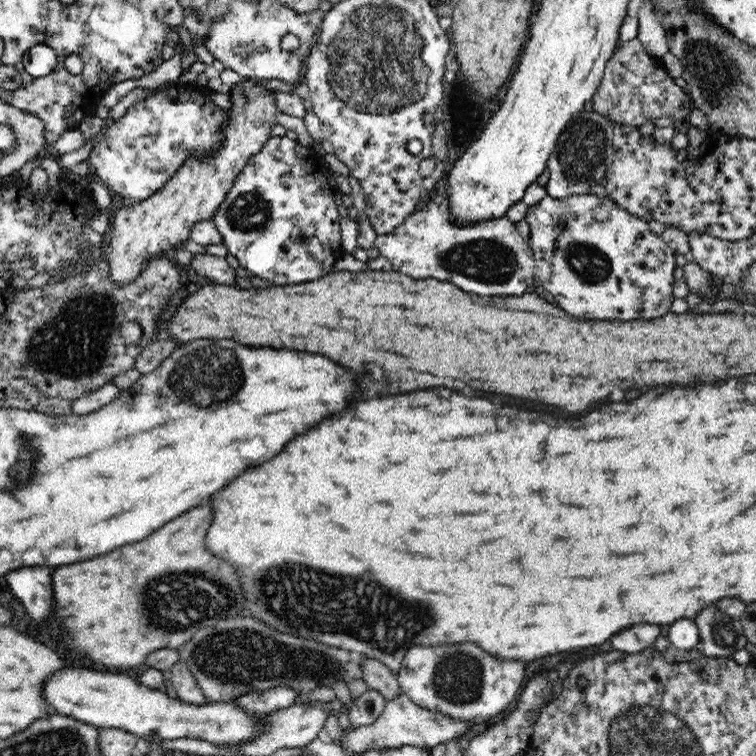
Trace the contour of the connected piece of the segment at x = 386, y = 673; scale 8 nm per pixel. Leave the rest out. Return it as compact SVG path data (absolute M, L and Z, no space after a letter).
M364 656L361 666L361 678L370 689L382 693L386 700L395 699L402 693L396 675L382 662Z

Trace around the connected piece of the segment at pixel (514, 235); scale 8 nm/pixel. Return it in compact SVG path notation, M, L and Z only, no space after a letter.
M431 201L426 209L413 212L392 232L378 235L375 248L379 254L388 258L396 271L415 279L434 278L456 284L466 292L480 296L520 296L531 291L534 278L534 257L529 241L526 242L516 229L516 223L502 216L490 222L476 223L472 227L453 226L449 222L449 211L446 201L441 204Z

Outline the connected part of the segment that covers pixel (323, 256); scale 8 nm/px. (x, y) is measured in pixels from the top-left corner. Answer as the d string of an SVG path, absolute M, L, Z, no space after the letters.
M287 135L270 137L267 143L260 149L260 152L251 156L250 160L244 165L242 172L240 172L237 180L232 185L230 192L224 198L225 201L220 204L211 219L214 221L218 231L222 233L224 245L228 248L229 254L235 256L239 260L241 267L248 270L252 276L258 276L262 279L264 278L264 280L272 280L276 285L307 283L330 274L334 264L336 264L336 261L344 253L340 240L341 218L336 207L336 202L334 201L334 187L330 186L332 173L330 167L328 167L328 163L312 147L304 147L297 139L292 140Z

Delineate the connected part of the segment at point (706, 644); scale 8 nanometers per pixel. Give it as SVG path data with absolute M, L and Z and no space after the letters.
M710 606L694 616L694 622L698 625L700 637L696 647L703 657L724 659L745 649L748 639L739 619L726 616Z

